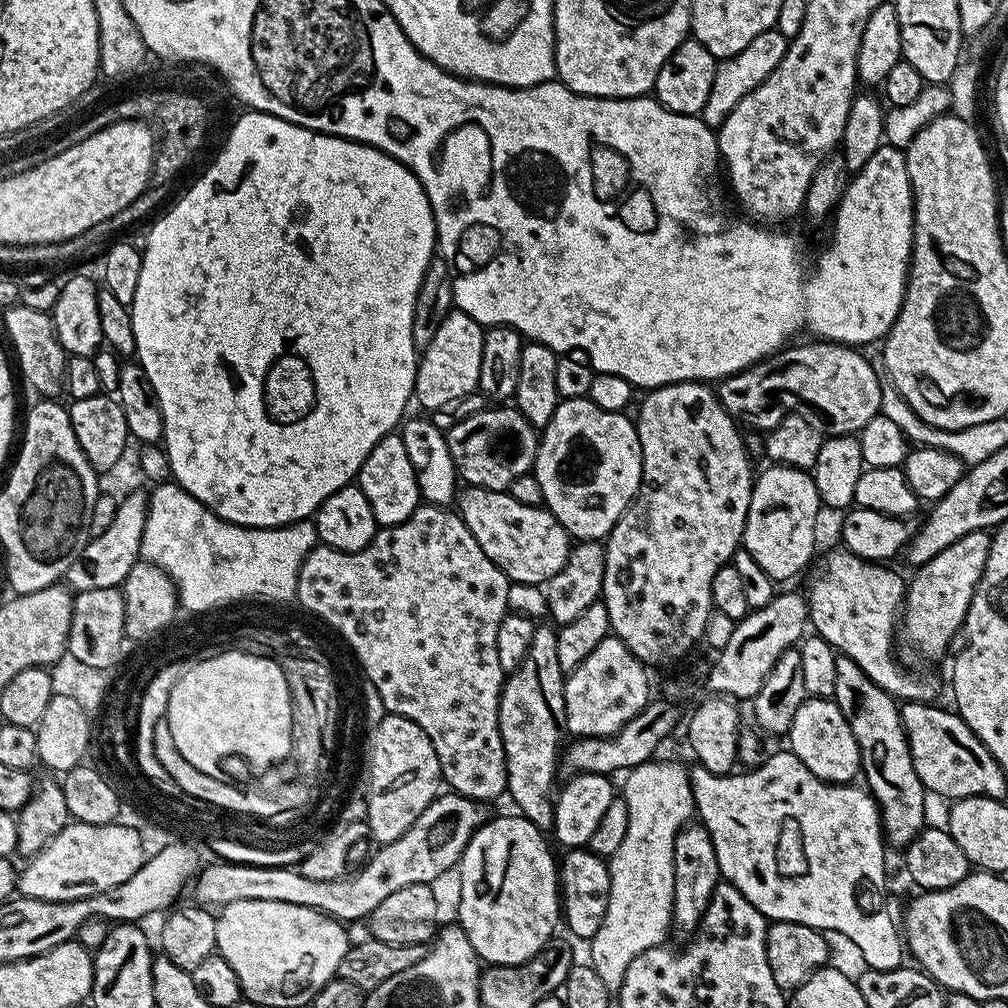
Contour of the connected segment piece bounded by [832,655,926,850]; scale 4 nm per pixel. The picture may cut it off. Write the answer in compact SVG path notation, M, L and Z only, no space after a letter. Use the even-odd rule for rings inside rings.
M837 655L836 684L832 699L838 710L850 722L850 730L858 742L862 776L880 808L880 822L884 825L884 839L897 850L908 847L917 834L925 827L924 796L926 789L914 770L910 758L910 746L900 721L901 705L889 692L882 690L848 656Z

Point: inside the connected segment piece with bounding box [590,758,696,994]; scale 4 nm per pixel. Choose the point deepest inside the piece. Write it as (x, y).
(658, 794)

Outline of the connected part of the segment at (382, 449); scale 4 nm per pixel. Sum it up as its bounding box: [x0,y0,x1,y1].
[358,434,421,526]

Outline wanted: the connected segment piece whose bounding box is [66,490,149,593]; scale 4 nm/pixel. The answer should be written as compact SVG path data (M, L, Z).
M139 490L117 503L114 522L106 526L103 534L92 536L82 554L78 554L74 562L70 562L66 584L73 593L120 588L123 585L126 574L130 574L130 566L134 566L141 559L140 547L147 520L148 501L149 493Z

